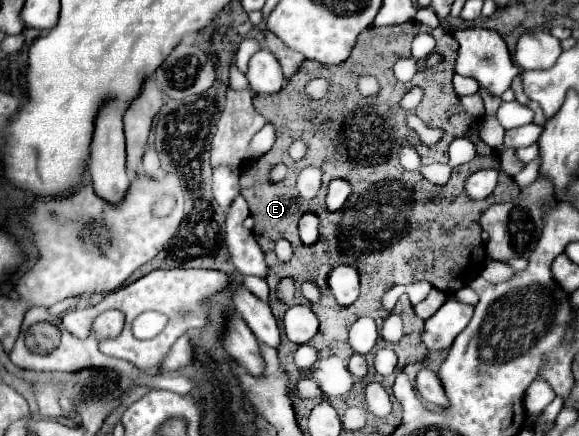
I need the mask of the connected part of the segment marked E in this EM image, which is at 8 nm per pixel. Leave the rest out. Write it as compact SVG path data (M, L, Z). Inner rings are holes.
M415 20L399 24L397 32L393 32L393 28L367 28L365 32L361 32L351 56L343 64L323 66L323 64L305 60L301 70L285 84L285 88L281 88L275 94L257 94L253 98L255 110L275 126L277 142L267 154L263 154L261 158L257 158L245 168L245 176L241 176L241 196L249 202L251 216L255 218L253 234L261 250L265 252L265 262L269 268L267 284L271 288L271 308L273 308L273 316L277 318L277 324L283 326L283 314L285 314L285 304L275 298L275 284L279 284L281 278L291 276L295 282L315 280L319 282L323 292L321 300L315 306L317 318L321 322L321 330L315 334L315 338L309 340L309 344L315 346L315 350L319 352L317 364L309 370L295 368L293 352L297 350L297 346L291 344L289 340L285 340L287 346L277 348L279 362L289 378L289 388L295 388L295 380L299 378L315 380L321 392L327 396L327 402L339 414L343 414L349 406L367 406L363 392L369 380L363 382L361 378L353 376L347 370L347 362L353 356L353 348L349 344L345 348L349 326L361 316L369 316L375 322L383 322L387 318L387 310L383 310L381 298L389 288L397 284L427 280L433 288L443 292L455 292L467 286L473 278L481 274L487 260L483 256L479 216L491 204L511 202L519 196L519 186L515 184L515 180L499 170L497 150L491 146L485 146L479 140L481 120L467 116L455 104L451 72L455 72L453 64L457 58L457 48L459 44L451 32L443 30L441 26L431 30L425 24L419 24ZM421 32L427 32L437 40L435 52L441 54L443 58L431 70L423 70L419 64L419 72L415 74L415 78L403 84L393 76L393 64L399 58L411 58L411 40ZM359 76L375 76L381 84L379 94L373 98L363 98L357 90ZM311 78L325 78L331 84L329 94L319 102L311 100L305 94L305 84ZM411 86L421 86L425 90L421 104L415 108L415 114L429 128L445 130L445 136L435 146L425 146L419 140L419 136L405 126L405 120L387 120L387 110L399 114L401 110L399 102ZM371 102L379 102L379 104L371 104ZM323 124L327 124L329 130L323 128ZM459 136L469 138L477 146L477 156L473 162L457 166L453 170L451 180L445 186L441 186L441 190L437 190L439 202L433 202L431 200L433 190L427 190L431 188L431 182L425 180L421 172L403 170L403 166L397 160L397 148L401 140L407 138L409 142L413 142L413 146L421 154L423 164L433 164L433 162L447 164L449 144L451 140ZM295 140L303 140L307 144L307 154L305 160L301 162L293 162L289 158L289 146ZM331 142L333 142L333 148L331 148ZM335 150L337 150L337 160L323 162L323 154L331 154L331 152L335 154ZM279 162L285 162L289 166L289 176L283 182L273 184L269 182L267 174ZM307 166L317 166L323 170L323 184L317 196L317 210L307 210L309 202L299 200L299 194L295 188L297 174ZM483 168L495 168L499 172L499 182L487 198L473 200L465 194L463 184L469 178L469 174ZM331 178L347 180L353 192L347 200L347 208L331 212L329 216L329 212L323 208L323 202L325 202L323 192L327 184L331 182ZM307 212L317 216L325 214L329 220L325 224L319 224L319 242L311 246L305 246L299 240L299 232L297 232L299 218ZM279 238L287 238L295 246L295 258L287 264L279 262L273 252L275 242ZM339 264L355 266L361 278L361 294L351 306L339 306L327 284L329 272Z

